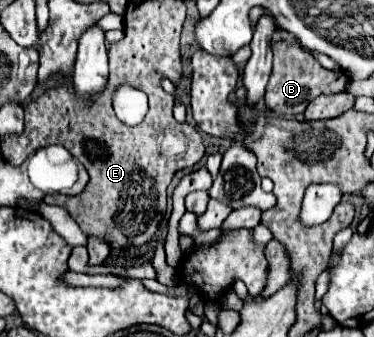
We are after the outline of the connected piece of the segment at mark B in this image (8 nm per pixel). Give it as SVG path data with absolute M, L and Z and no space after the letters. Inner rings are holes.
M276 29L274 33L276 33L276 37L272 39L274 67L272 67L270 81L266 85L266 107L270 111L274 111L276 115L298 115L298 113L304 113L306 105L318 95L322 93L332 95L346 89L348 77L340 67L332 71L320 67L320 63L296 43L294 35L290 35L284 29Z

